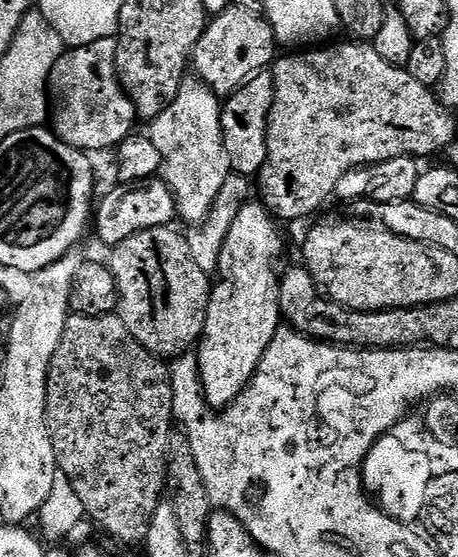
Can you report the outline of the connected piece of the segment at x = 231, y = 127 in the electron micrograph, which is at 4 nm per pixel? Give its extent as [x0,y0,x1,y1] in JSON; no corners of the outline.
[220,72,276,178]

